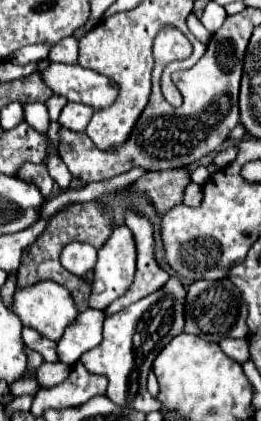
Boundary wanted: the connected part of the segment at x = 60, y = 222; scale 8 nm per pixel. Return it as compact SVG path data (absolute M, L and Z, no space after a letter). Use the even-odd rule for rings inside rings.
M92 200L92 202L80 202L80 204L70 204L64 210L60 210L58 214L54 214L44 232L36 238L36 242L32 246L28 246L22 254L22 262L18 268L18 288L26 288L44 280L52 280L58 284L64 284L76 304L76 310L82 314L84 310L88 310L88 296L90 296L90 284L76 284L76 276L66 272L64 266L60 264L60 252L64 248L64 244L68 242L86 242L90 246L94 246L96 250L100 250L104 246L104 242L108 240L108 236L114 230L114 214L110 212L110 204L102 202L102 200Z

